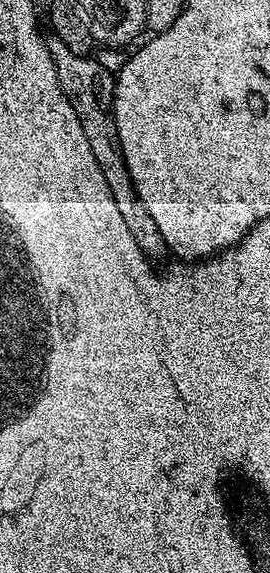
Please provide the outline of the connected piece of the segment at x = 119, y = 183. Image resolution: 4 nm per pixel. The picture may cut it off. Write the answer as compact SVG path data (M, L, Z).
M51 37L48 45L52 64L56 64L56 80L60 80L60 88L64 96L68 96L68 104L72 104L72 112L76 112L76 120L80 120L80 128L84 128L84 136L88 136L92 156L96 156L96 164L100 164L100 172L104 172L104 180L108 180L108 188L112 188L112 200L116 200L116 208L120 208L120 216L124 216L125 233L129 234L133 245L139 246L146 253L147 258L159 260L158 258L167 257L168 247L164 236L160 236L160 228L156 228L156 220L152 220L148 208L144 208L122 155L114 119L115 75L112 70L110 74L108 67L101 66L94 56L71 52L64 44L64 40Z

